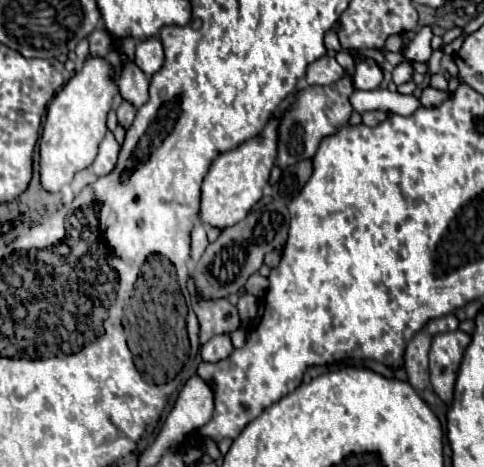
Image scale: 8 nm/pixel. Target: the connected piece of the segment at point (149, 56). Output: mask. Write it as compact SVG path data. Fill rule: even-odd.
M149 37L145 41L139 41L137 43L137 49L135 49L135 63L139 65L139 69L147 75L153 75L161 69L163 65L163 45L157 37Z

